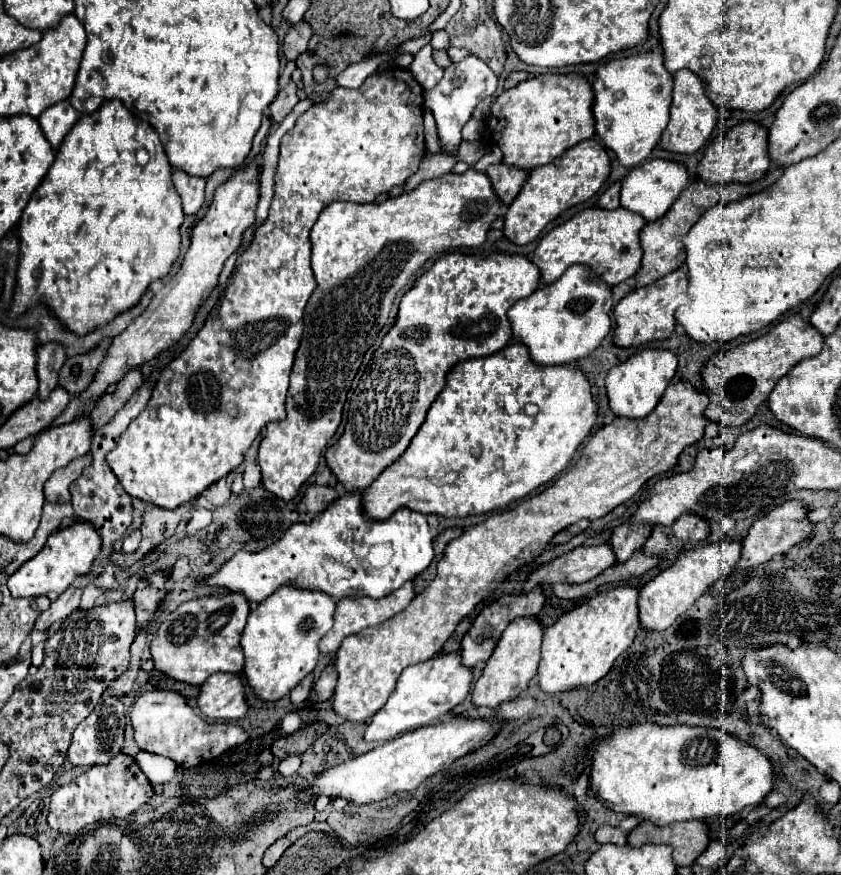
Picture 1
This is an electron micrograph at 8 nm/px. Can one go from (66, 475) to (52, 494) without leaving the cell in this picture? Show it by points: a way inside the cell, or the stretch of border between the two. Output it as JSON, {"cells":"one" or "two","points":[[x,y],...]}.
{"cells":"one","points":[[56,485]]}

